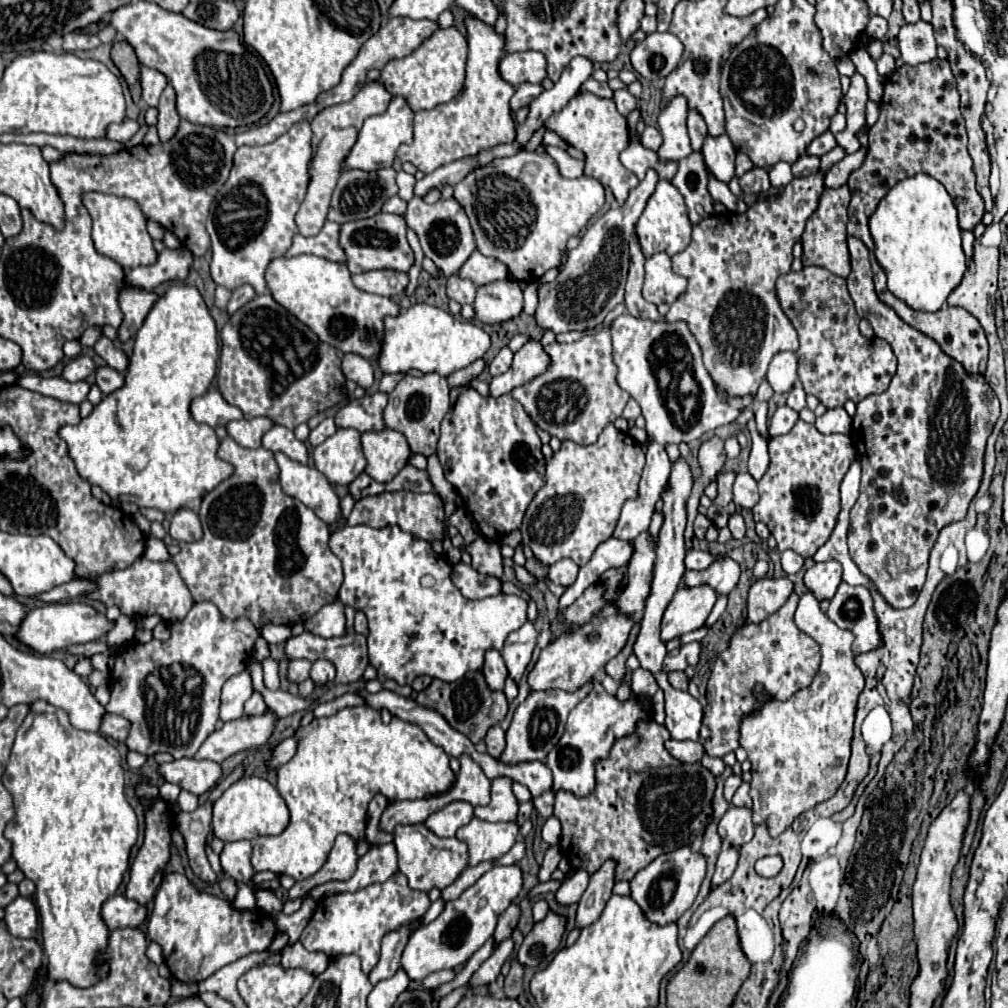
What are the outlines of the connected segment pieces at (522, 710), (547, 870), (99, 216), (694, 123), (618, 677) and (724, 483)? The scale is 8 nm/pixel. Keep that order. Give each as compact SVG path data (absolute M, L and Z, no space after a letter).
M592 681L582 685L582 689L576 689L572 693L562 689L550 689L550 691L532 691L524 703L518 705L514 719L506 731L506 749L500 755L502 763L522 763L522 761L544 761L550 749L558 743L566 729L566 717L568 713L590 693Z
M552 845L548 851L546 851L546 855L544 855L544 863L542 863L542 867L540 867L540 873L538 873L538 879L540 881L548 881L550 879L550 875L552 875L552 871L558 867L558 863L560 863L560 849L558 849L558 845Z
M90 191L82 195L82 205L92 217L92 239L98 253L114 259L126 271L138 265L150 265L150 235L146 231L146 217L136 201Z
M694 109L688 113L688 135L692 141L692 149L700 151L704 137L706 137L708 129L706 129L706 121L702 121L700 113L694 113Z
M636 621L636 625L634 625L634 629L632 629L630 641L626 643L626 649L622 649L622 653L620 653L618 657L614 657L614 659L610 659L610 661L606 663L606 673L608 673L614 681L622 681L622 677L624 677L624 673L626 673L624 661L626 661L626 657L632 653L632 643L634 643L634 639L636 639L636 633L638 633L638 621Z
M722 473L722 475L716 477L718 495L716 495L716 499L712 501L714 505L726 507L726 505L732 501L732 483L734 483L734 477L736 477L736 473Z

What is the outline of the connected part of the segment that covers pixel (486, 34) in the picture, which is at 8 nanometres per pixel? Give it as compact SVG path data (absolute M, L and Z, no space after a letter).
M468 19L468 65L464 89L448 103L430 111L418 111L414 117L414 143L398 149L400 161L410 161L418 171L434 171L434 163L452 163L462 157L474 157L482 149L514 141L516 123L510 115L514 87L498 73L498 61L504 55L504 37L480 19Z

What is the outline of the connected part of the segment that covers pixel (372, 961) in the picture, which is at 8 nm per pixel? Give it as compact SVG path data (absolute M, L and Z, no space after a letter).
M394 873L388 881L368 885L366 889L360 889L356 893L338 893L326 897L322 903L318 903L312 919L308 921L300 937L300 943L308 951L324 951L330 957L354 953L362 959L362 971L368 975L370 969L378 965L382 937L390 933L390 929L410 925L410 921L422 917L428 907L428 893L410 889L406 877L402 873Z

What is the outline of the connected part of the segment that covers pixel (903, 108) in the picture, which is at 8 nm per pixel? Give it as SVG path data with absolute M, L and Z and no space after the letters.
M932 59L920 65L898 67L884 85L880 101L880 117L868 131L866 161L848 177L852 201L848 207L848 233L862 239L864 245L874 251L868 221L870 213L878 207L878 201L906 177L926 173L940 181L958 209L960 229L974 231L982 221L984 203L974 187L972 159L968 155L968 137L964 119L960 113L960 95L956 79L946 59Z

